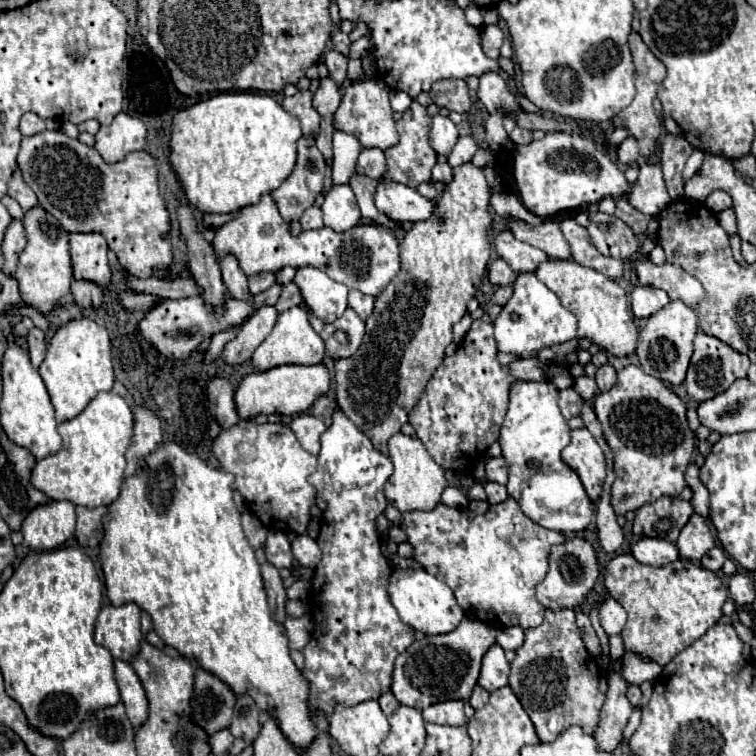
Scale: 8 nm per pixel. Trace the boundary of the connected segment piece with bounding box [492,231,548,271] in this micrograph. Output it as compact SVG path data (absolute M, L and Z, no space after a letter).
M510 231L498 233L494 239L494 249L500 259L504 259L512 271L536 271L538 263L546 261L548 255L528 243L516 241Z

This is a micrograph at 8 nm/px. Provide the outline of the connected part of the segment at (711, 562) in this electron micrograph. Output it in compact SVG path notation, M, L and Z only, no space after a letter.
M714 547L714 549L710 549L702 559L700 559L700 565L702 567L706 567L708 571L720 571L722 569L722 565L724 565L724 561L726 561L726 555L724 555L724 551L720 549L720 547Z

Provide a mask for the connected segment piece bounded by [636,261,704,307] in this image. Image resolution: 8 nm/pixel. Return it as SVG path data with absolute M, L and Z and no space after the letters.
M644 261L638 265L636 275L640 285L664 289L670 295L670 299L680 299L690 307L696 307L704 297L702 283L698 283L698 279L694 279L682 267L672 263L656 265L652 261Z

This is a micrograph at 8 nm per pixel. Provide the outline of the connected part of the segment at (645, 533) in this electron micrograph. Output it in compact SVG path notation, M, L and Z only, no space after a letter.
M660 497L658 501L646 503L636 511L632 531L640 537L654 537L674 543L692 513L694 509L688 501Z

